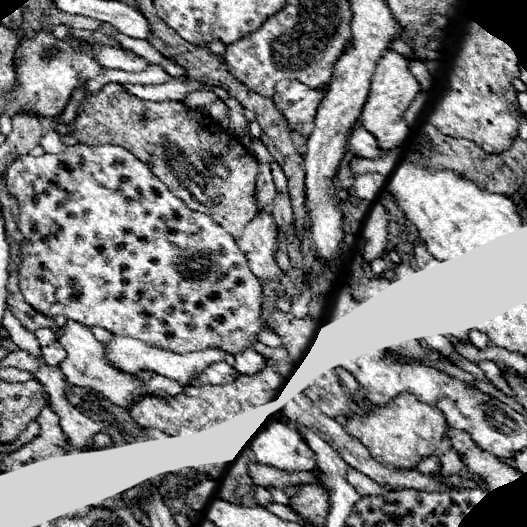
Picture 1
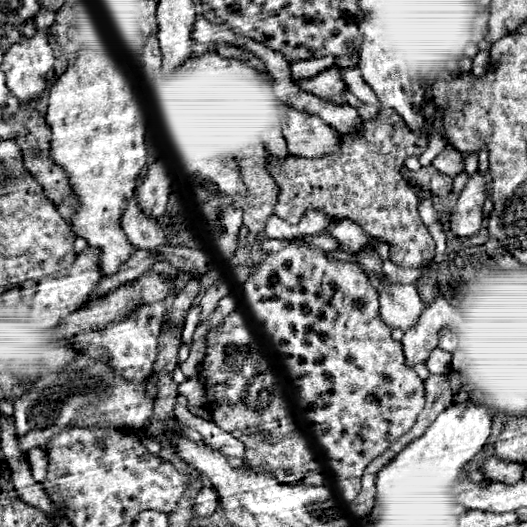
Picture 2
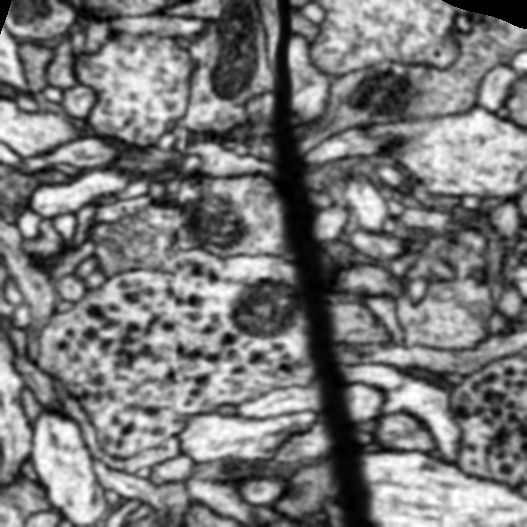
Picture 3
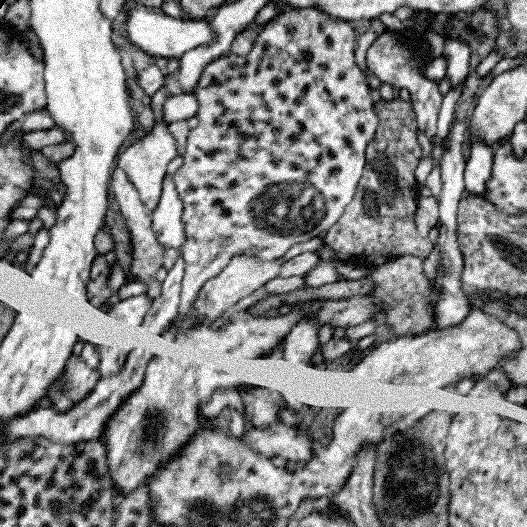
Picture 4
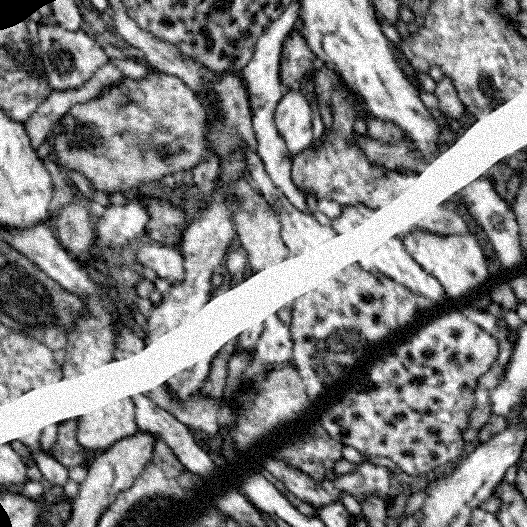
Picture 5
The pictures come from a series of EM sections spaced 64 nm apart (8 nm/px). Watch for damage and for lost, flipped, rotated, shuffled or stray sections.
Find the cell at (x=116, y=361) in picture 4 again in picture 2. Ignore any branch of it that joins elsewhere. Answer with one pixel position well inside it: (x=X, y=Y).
(x=308, y=137)

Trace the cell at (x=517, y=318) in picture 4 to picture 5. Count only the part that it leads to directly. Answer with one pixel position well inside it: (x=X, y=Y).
(x=67, y=452)

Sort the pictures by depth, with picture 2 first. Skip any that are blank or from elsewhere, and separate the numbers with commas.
2, 1, 3, 5, 4

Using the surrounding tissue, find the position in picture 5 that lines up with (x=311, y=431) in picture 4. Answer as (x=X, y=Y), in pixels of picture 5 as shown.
(x=123, y=248)

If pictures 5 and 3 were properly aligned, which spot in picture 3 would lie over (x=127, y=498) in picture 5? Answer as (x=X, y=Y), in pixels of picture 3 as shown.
(x=260, y=47)

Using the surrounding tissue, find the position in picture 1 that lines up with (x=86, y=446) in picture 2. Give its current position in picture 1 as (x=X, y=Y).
(x=259, y=2)

